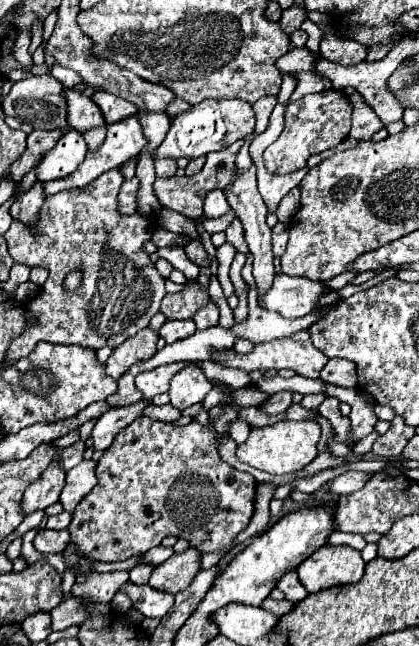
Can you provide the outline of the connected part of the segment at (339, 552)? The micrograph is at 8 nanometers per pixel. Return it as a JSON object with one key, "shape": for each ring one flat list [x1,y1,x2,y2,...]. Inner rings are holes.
{"shape":[[325,544,297,566,297,574,305,590,311,594,323,588,359,582,363,576,363,568,365,562,359,550,353,550,349,546]]}

